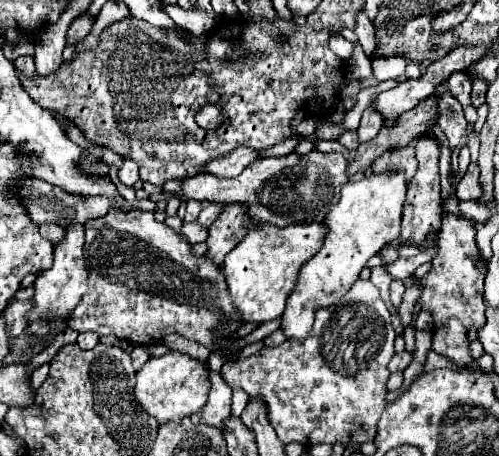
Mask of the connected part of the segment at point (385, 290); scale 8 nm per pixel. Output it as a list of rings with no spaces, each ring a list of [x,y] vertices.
[[[371,267],[371,283],[375,283],[375,285],[379,287],[381,299],[385,301],[385,305],[389,307],[389,311],[395,311],[395,313],[397,313],[397,309],[395,309],[393,303],[389,301],[389,283],[391,283],[389,273],[387,273],[383,267]]]

